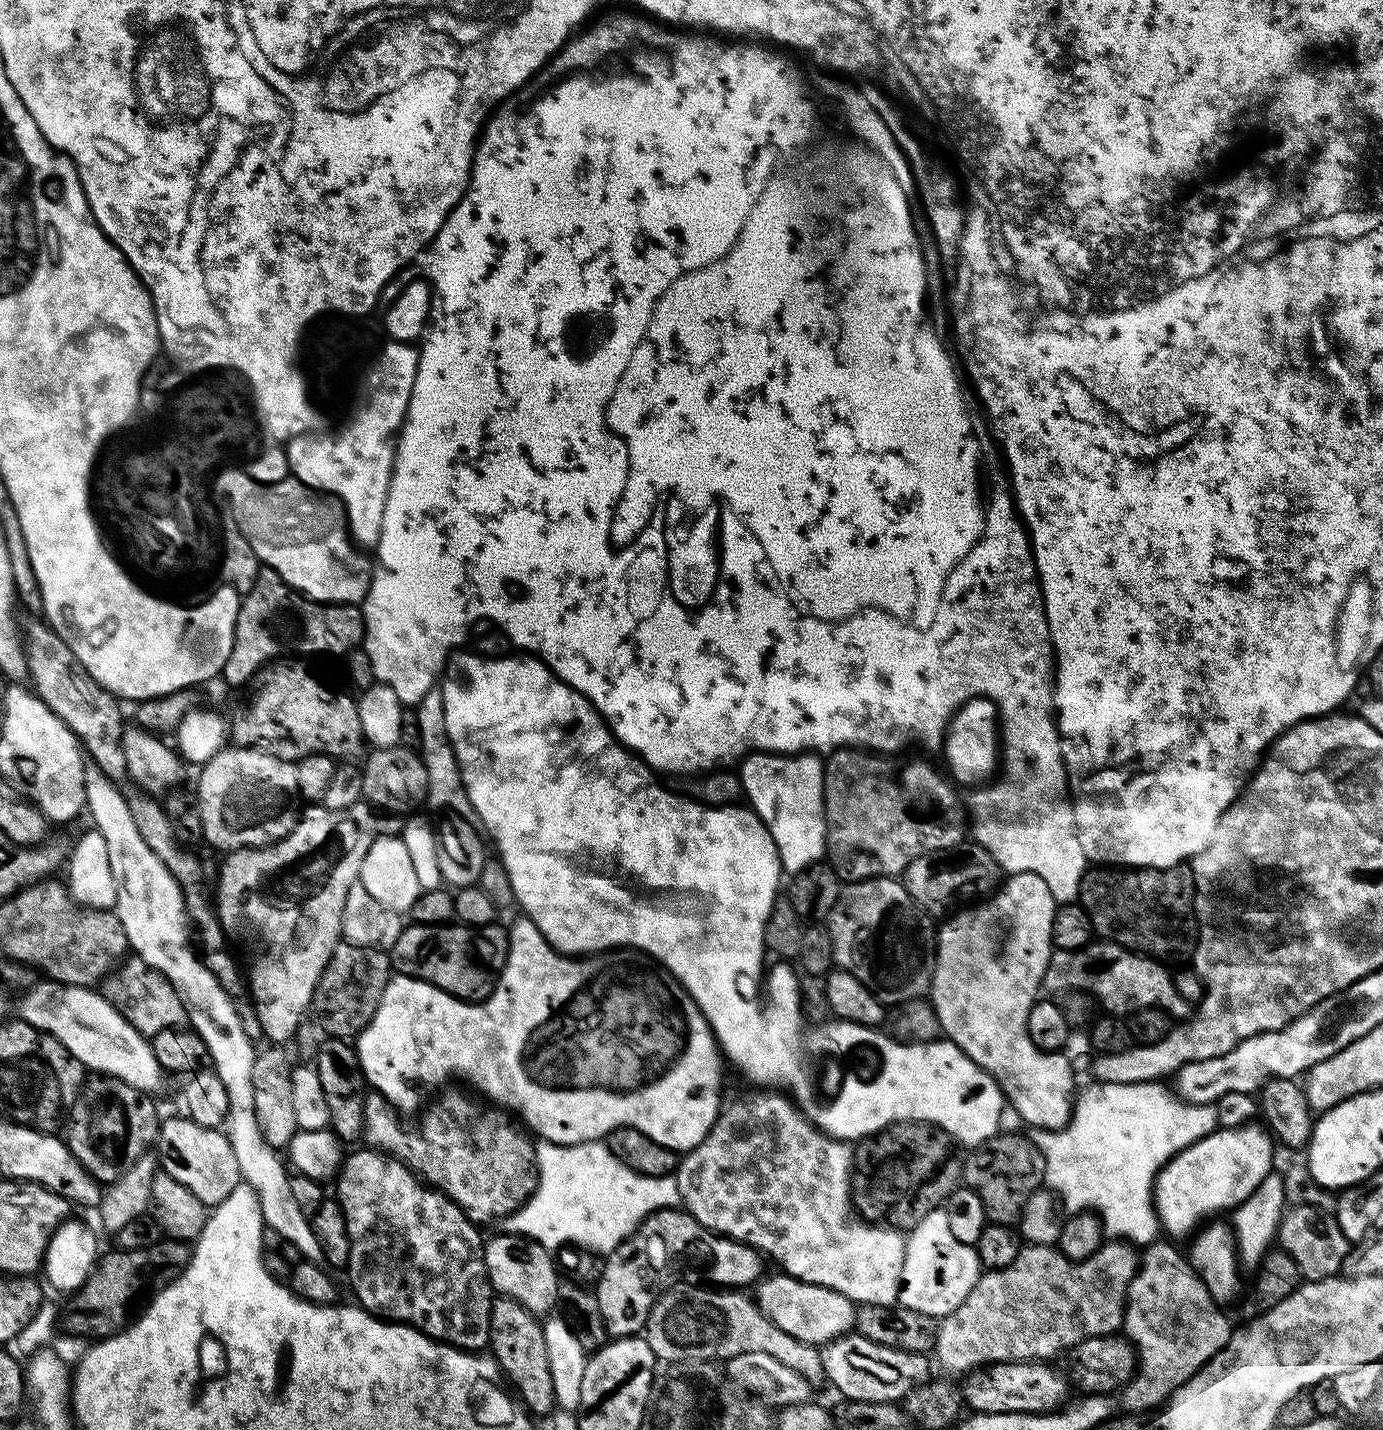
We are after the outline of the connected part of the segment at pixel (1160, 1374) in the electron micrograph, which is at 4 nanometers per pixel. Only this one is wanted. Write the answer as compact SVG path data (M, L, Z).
M1153 1242L1143 1249L1142 1255L1138 1260L1136 1277L1132 1279L1128 1287L1128 1304L1124 1308L1124 1326L1123 1335L1133 1344L1138 1353L1138 1367L1136 1375L1132 1377L1132 1383L1128 1385L1123 1393L1124 1400L1132 1408L1156 1408L1165 1403L1169 1398L1176 1395L1176 1391L1181 1388L1196 1372L1202 1371L1209 1362L1214 1359L1222 1349L1230 1342L1234 1331L1234 1324L1228 1321L1228 1316L1223 1312L1221 1305L1210 1294L1210 1290L1204 1284L1204 1280L1200 1277L1200 1273L1195 1264L1187 1255L1184 1256L1180 1252L1176 1252L1176 1248L1172 1244L1160 1244L1161 1242Z

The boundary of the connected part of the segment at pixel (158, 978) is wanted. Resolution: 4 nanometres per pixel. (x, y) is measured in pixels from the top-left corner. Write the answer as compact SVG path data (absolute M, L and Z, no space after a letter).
M139 958L125 959L103 981L102 994L124 1015L126 1022L146 1038L158 1034L158 1030L183 1028L188 1024L186 1005L177 994L176 987L156 968L151 968Z

